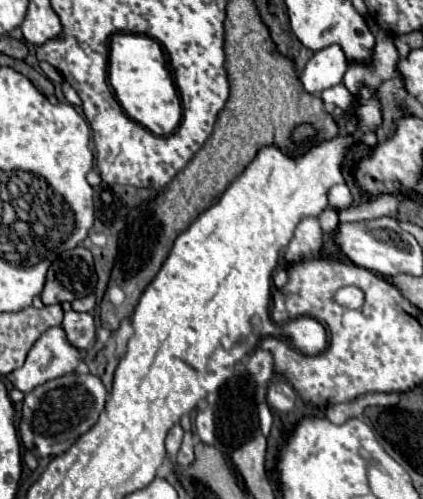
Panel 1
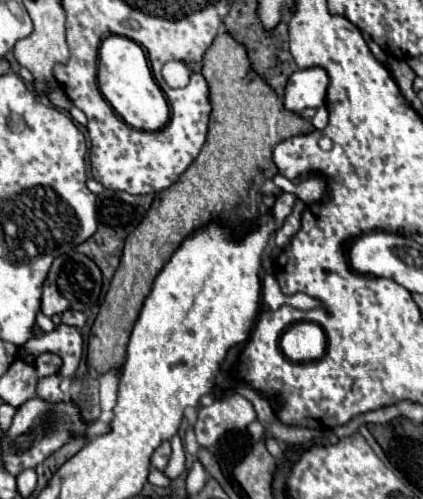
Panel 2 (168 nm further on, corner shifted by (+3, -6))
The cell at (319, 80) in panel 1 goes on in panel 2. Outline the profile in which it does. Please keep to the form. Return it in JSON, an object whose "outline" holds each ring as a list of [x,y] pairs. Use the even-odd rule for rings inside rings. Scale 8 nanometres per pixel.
{"outline":[[[321,66],[297,70],[285,90],[285,108],[291,112],[303,112],[305,108],[319,108],[327,98],[329,76]]]}

